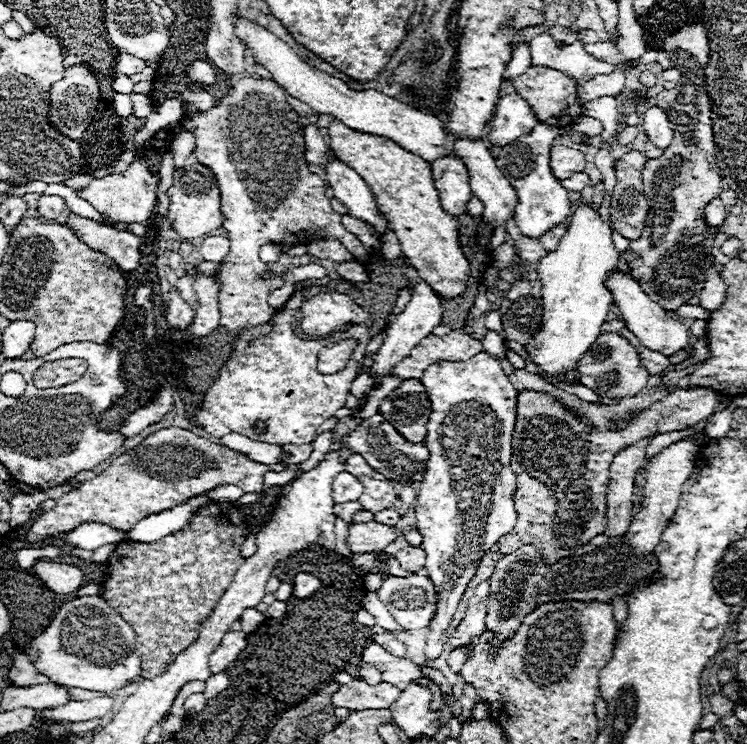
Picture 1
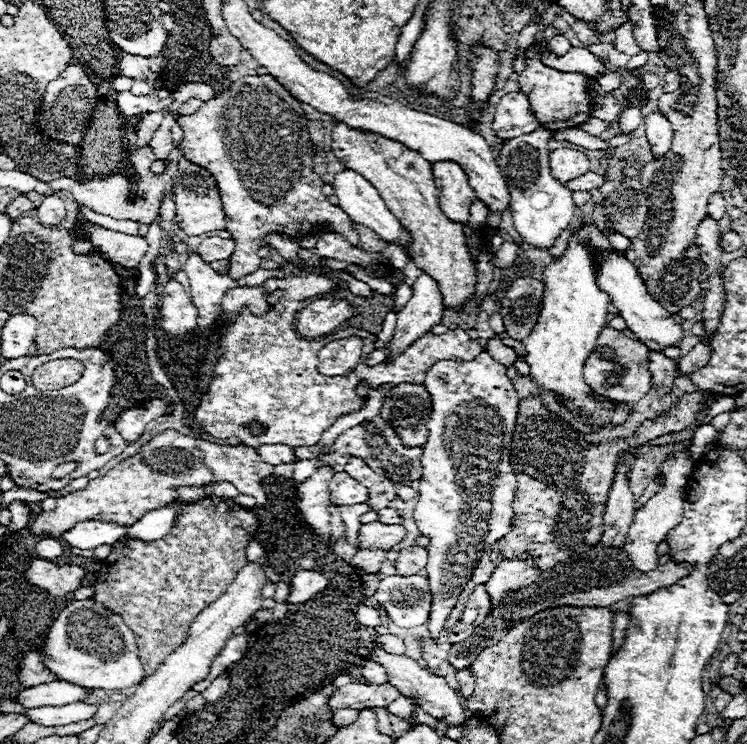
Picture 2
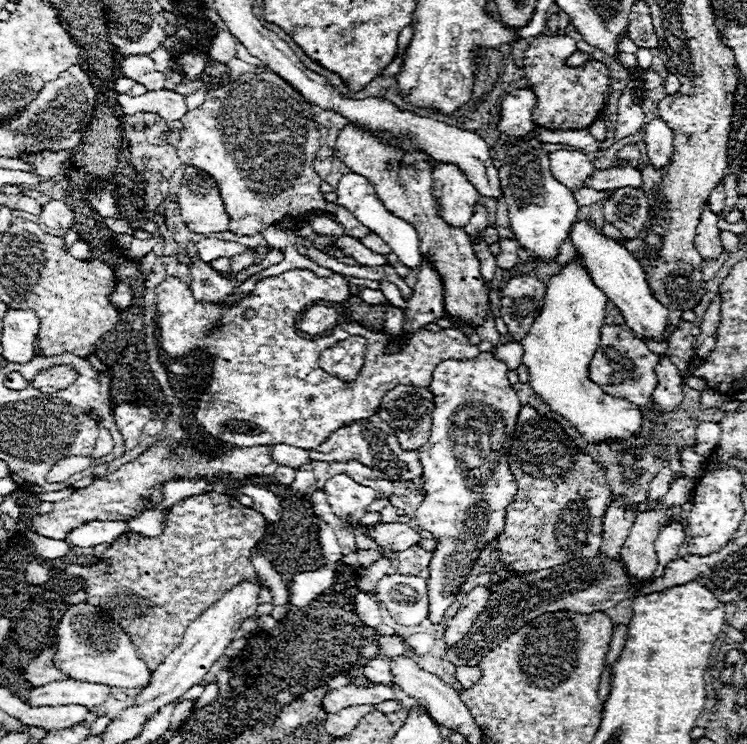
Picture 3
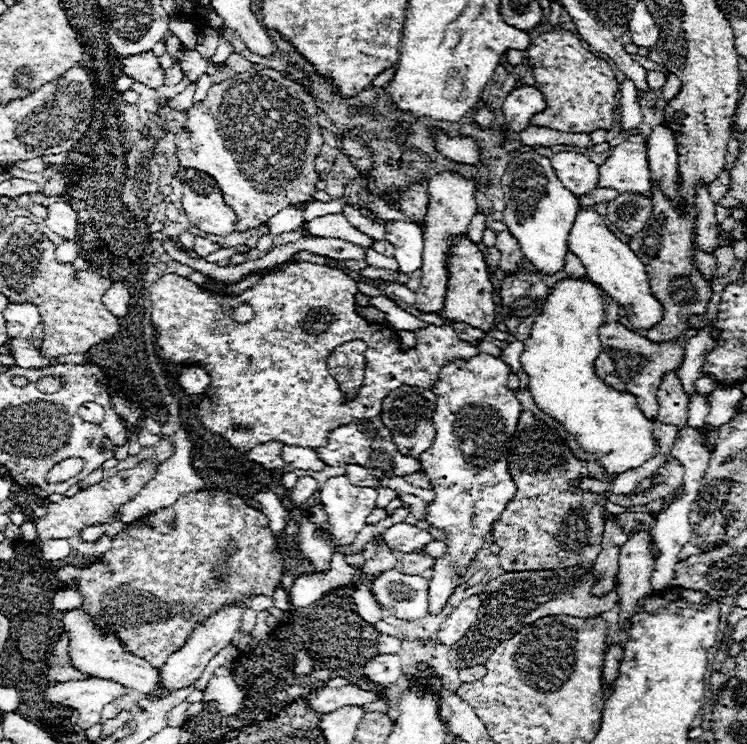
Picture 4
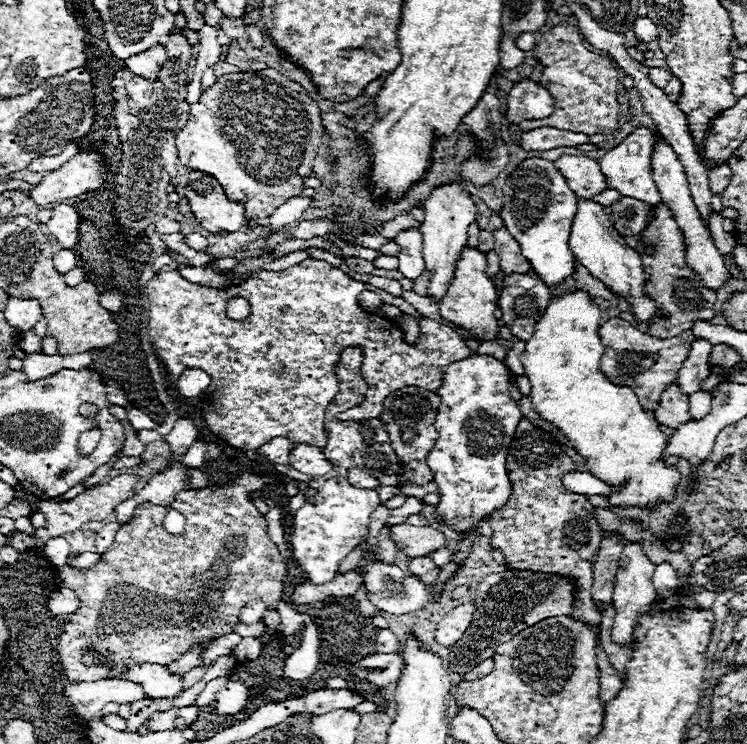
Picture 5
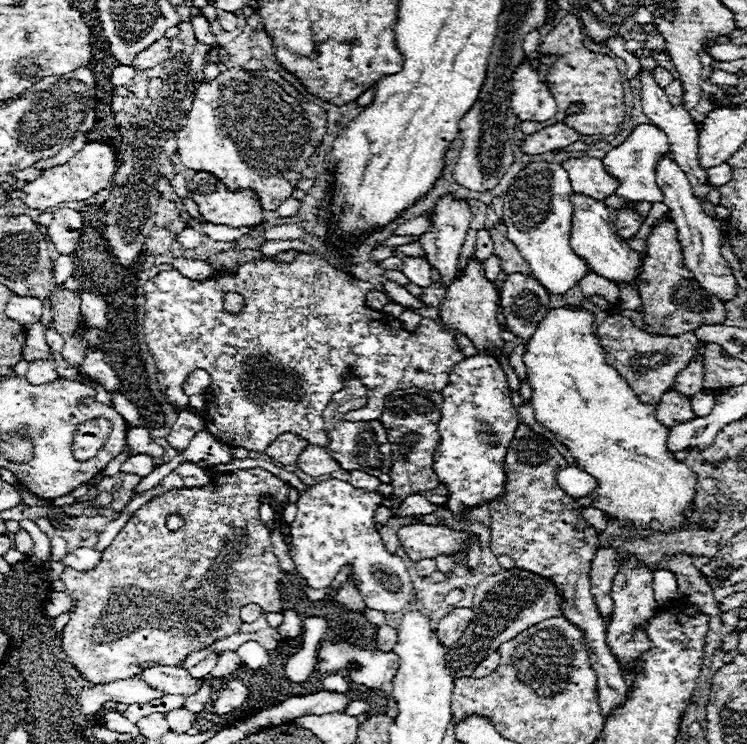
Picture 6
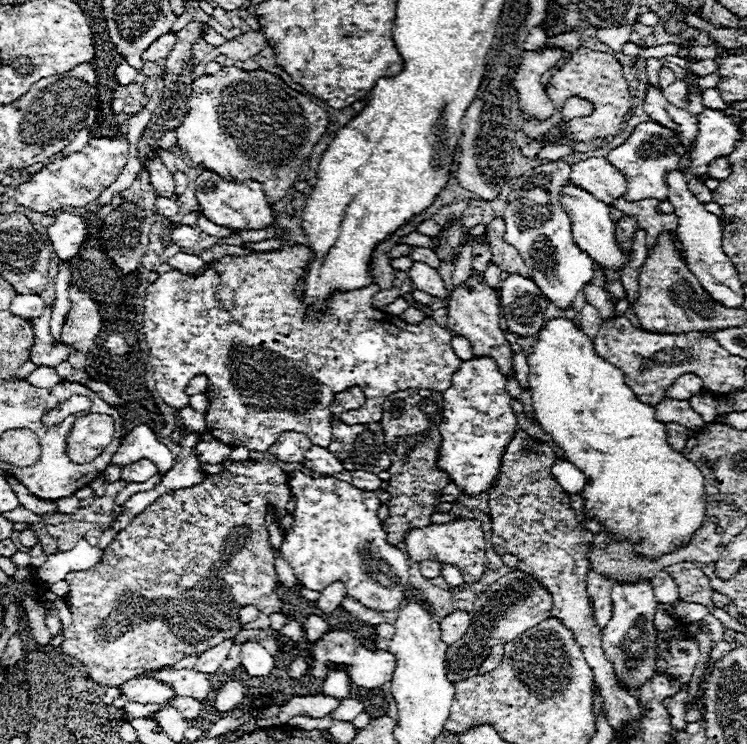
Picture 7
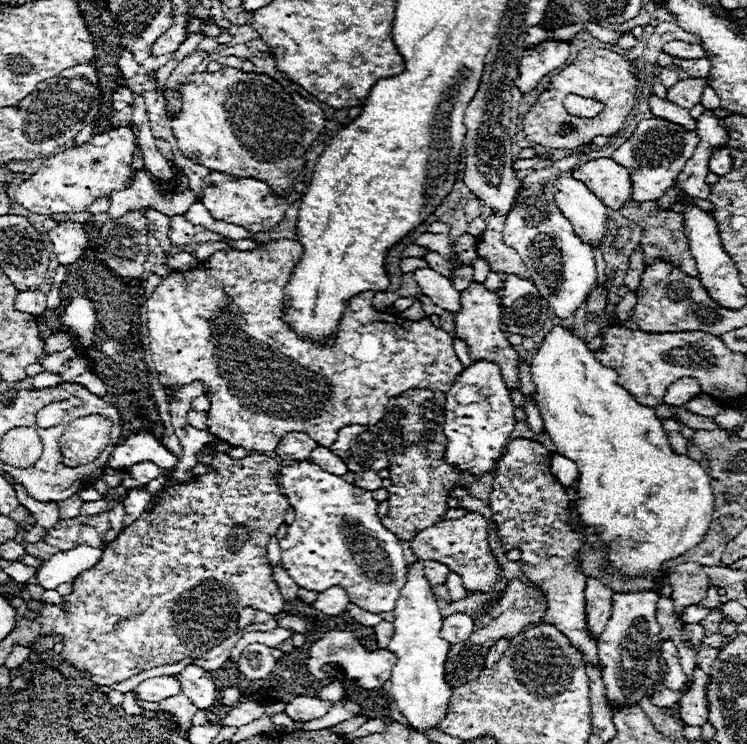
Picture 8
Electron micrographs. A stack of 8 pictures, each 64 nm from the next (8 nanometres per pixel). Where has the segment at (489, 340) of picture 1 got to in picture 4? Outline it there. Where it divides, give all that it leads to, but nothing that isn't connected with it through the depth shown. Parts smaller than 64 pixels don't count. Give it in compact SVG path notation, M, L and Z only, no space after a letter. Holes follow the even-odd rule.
M520 340L508 344L508 346L502 350L502 356L500 356L500 358L504 358L504 362L508 362L508 366L510 366L510 370L512 370L514 374L522 370L522 366L520 366L520 356L522 356L522 352L524 352L524 342L520 342Z

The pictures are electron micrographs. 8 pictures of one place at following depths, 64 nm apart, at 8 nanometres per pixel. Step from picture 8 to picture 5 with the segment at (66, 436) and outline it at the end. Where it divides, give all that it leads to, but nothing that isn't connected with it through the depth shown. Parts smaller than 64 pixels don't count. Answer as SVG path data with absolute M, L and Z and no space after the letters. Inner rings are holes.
M92 428L92 430L86 430L82 436L80 436L80 442L78 442L78 452L82 456L88 456L92 454L92 450L98 446L98 438L102 438L102 432L100 428Z

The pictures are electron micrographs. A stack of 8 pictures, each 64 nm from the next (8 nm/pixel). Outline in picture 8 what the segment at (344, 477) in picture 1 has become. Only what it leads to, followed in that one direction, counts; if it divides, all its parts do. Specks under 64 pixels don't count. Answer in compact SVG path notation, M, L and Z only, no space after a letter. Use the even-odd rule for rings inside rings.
M298 460L294 466L282 466L278 484L282 494L288 498L288 504L294 508L294 522L288 528L288 534L280 540L282 550L282 566L290 574L290 578L304 590L312 590L316 594L326 592L330 586L340 586L348 592L352 604L380 614L392 612L396 600L400 598L400 590L406 584L406 560L402 554L400 540L382 526L376 508L378 502L372 498L372 492L366 492L336 474L328 474L318 464L308 460Z

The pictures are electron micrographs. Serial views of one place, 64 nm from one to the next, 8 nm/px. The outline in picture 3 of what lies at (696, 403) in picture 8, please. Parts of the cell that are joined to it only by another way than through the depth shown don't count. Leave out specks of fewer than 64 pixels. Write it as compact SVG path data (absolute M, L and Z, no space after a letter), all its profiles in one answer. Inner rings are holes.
M698 422L696 426L696 452L702 456L712 456L720 440L720 428L714 422Z

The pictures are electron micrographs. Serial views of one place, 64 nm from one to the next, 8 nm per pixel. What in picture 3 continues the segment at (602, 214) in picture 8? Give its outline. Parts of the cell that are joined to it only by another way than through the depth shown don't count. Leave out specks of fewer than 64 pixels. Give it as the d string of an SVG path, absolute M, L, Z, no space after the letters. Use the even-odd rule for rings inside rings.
M580 220L572 226L570 230L570 242L576 248L576 252L582 258L584 268L588 270L592 282L604 290L608 300L620 308L624 314L626 324L638 334L638 336L652 336L652 338L662 338L662 332L666 330L666 320L668 320L668 310L652 296L652 290L646 282L646 274L636 258L624 248L624 244L616 242L614 238L608 238L600 226L596 226L590 220Z

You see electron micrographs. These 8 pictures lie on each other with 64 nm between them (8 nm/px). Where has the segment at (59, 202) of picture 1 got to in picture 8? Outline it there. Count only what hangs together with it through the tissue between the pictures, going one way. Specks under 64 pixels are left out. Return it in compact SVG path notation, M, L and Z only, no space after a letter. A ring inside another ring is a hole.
M58 222L58 228L52 230L48 236L54 246L54 254L62 266L74 264L82 256L88 242L84 228L76 222Z

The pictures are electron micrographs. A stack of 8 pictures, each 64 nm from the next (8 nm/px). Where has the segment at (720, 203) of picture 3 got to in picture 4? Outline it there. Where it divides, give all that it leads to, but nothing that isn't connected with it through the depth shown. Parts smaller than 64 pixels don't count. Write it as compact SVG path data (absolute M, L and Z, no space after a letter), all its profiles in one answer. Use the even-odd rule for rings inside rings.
M722 170L720 178L716 178L716 180L710 184L710 196L712 196L712 200L718 202L718 200L726 194L728 186L730 186L730 172L728 172L728 170Z

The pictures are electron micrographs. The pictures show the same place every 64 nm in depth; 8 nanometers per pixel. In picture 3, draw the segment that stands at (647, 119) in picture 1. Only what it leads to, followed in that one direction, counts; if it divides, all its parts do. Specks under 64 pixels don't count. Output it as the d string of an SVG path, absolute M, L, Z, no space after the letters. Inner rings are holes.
M656 118L646 126L646 134L644 134L644 142L646 142L646 150L648 150L648 158L652 166L664 168L670 164L672 154L674 154L674 132L666 126L664 120Z

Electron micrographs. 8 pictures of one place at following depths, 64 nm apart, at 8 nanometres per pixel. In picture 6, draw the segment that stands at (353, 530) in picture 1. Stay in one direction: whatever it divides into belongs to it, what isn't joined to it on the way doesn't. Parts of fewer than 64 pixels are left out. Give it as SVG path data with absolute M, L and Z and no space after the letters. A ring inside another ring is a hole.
M410 524L398 532L398 538L408 558L414 562L420 558L436 558L440 554L456 556L460 552L466 552L466 568L474 570L480 564L480 540L478 536L472 536L464 530L450 530L448 526Z

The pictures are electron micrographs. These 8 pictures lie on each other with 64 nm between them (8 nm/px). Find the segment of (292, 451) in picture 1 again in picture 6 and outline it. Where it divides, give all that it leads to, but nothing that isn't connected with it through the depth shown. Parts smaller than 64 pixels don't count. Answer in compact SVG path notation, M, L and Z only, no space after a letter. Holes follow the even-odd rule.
M340 420L338 426L328 430L328 438L330 438L330 444L326 446L326 450L332 454L332 458L336 462L340 462L340 466L344 470L364 470L372 476L390 472L392 452L390 452L390 444L386 440L386 430L378 420L374 420L374 422L344 422L344 420Z

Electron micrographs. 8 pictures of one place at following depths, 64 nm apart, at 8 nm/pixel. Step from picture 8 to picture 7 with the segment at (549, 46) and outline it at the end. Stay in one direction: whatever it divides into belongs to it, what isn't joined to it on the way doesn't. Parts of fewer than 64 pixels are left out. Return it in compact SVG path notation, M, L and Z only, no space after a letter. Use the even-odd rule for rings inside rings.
M538 48L524 52L514 74L512 86L518 90L520 108L526 112L526 118L548 118L556 112L552 102L546 96L546 90L540 82L540 76L556 66L566 56L562 48Z

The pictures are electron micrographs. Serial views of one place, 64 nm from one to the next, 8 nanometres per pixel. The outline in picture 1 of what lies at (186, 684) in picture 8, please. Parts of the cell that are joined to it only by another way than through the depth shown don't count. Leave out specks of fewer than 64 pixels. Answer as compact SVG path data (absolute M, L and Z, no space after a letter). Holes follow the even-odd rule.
M82 596L66 602L50 626L36 636L24 652L44 676L70 688L110 692L124 688L142 672L134 630L100 596Z

